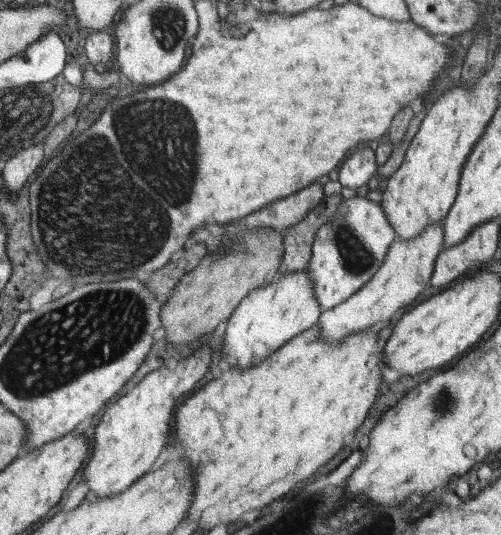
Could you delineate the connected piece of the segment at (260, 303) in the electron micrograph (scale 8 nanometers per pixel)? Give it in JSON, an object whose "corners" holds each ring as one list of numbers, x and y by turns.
{"corners":[[307,268,279,275,269,284,251,291,229,317,223,340,221,364,223,367,236,366,236,368,249,368,259,364,275,351,279,351,289,340,295,339,297,335,308,331,311,327,316,327,317,318,322,315,319,305,315,295,315,284,312,284,311,273]]}

